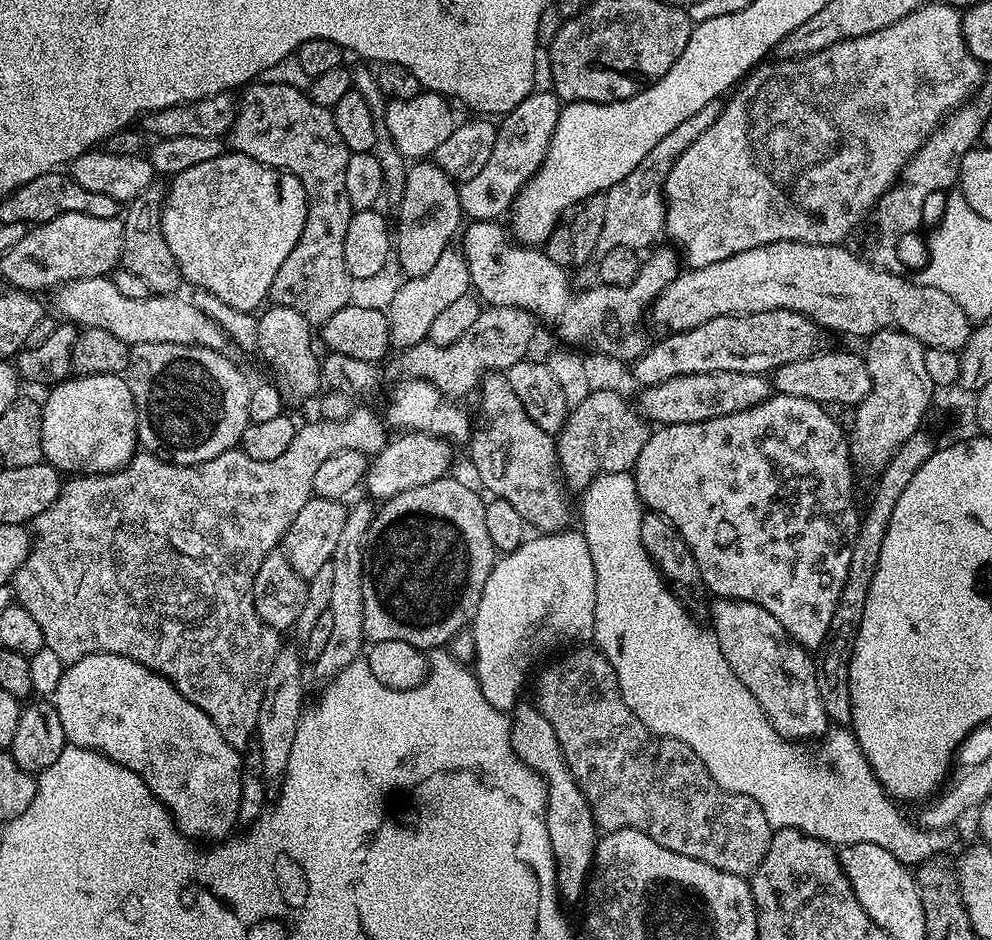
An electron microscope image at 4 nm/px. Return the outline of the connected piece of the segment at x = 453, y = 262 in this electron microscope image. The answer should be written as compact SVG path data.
M449 246L444 251L442 258L427 274L413 276L403 281L405 284L392 296L392 301L386 307L388 317L388 339L391 347L396 350L403 350L423 344L428 340L428 331L446 306L452 305L457 298L469 295L472 288L472 279L468 269L468 260L463 251Z

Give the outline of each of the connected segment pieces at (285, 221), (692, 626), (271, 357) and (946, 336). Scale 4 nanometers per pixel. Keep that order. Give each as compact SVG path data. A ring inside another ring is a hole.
M228 150L225 151L223 156L210 158L210 162L201 162L198 166L190 166L190 170L182 170L182 174L171 177L164 197L162 234L166 238L166 246L170 246L170 254L174 254L174 258L178 262L181 277L187 283L189 280L193 289L201 288L210 294L218 294L218 298L222 298L222 302L227 302L230 306L234 306L234 310L255 313L269 299L272 283L274 282L274 274L278 274L278 266L282 266L282 262L286 262L290 250L294 250L294 246L304 229L307 213L308 195L297 176L284 172L280 168L266 166L254 158L243 156L241 152Z
M601 472L590 482L590 486L583 493L583 496L584 525L582 525L582 531L586 542L592 545L594 574L596 575L596 632L599 635L608 636L606 655L610 666L614 666L618 682L626 689L626 699L630 710L634 710L634 714L638 719L655 736L673 736L678 738L678 742L686 742L686 746L690 746L690 750L694 750L694 754L698 754L698 758L702 758L702 762L706 766L706 770L710 770L714 782L718 782L718 786L722 786L734 794L746 794L750 798L754 798L754 802L758 802L758 806L762 806L762 810L766 814L766 818L771 822L773 829L793 828L799 832L810 834L819 840L824 840L827 844L833 846L843 846L854 842L874 842L874 846L882 846L882 850L890 850L890 854L894 854L894 858L898 858L903 864L909 866L919 866L939 854L948 854L944 852L950 851L955 846L957 829L955 827L926 828L919 823L913 822L911 824L910 821L906 820L903 814L895 808L897 805L894 803L893 797L889 796L878 782L866 757L857 755L856 734L851 727L829 727L822 740L824 749L813 760L800 749L802 747L797 746L790 739L784 739L776 732L774 726L771 725L763 712L762 706L758 704L750 690L739 681L738 676L727 665L725 658L722 656L722 650L719 649L714 632L705 627L705 625L704 629L700 625L703 623L680 603L675 592L672 591L664 577L660 575L660 571L654 566L650 554L646 554L646 546L642 546L642 534L640 533L642 505L640 496L636 493L636 477L632 472ZM831 760L836 760L836 768L832 768Z
M277 304L265 307L259 313L258 356L272 367L272 372L276 375L275 383L285 401L308 400L316 391L315 396L321 391L322 364L318 356L316 360L316 352L312 349L312 336L314 340L313 325L309 324L305 316L298 314L298 310Z
M770 242L766 246L742 250L742 254L722 258L722 262L714 262L710 266L681 271L674 282L666 290L662 290L662 294L658 294L658 298L652 303L650 320L656 324L668 324L669 333L685 332L694 326L702 326L702 322L710 322L710 318L741 316L781 308L809 316L815 324L829 333L845 332L848 336L867 338L875 332L897 328L900 332L918 338L918 342L925 348L959 352L966 346L974 324L968 319L966 310L962 310L962 306L958 306L958 302L950 298L950 294L942 294L942 290L934 286L922 286L909 277L907 280L904 274L886 272L865 257L864 260L855 256L848 246L838 244Z

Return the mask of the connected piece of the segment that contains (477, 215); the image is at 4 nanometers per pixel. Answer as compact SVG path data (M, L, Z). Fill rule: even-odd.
M534 90L514 110L503 113L496 129L494 150L486 166L474 178L459 185L460 205L465 217L473 220L495 220L511 209L516 196L530 182L530 178L542 166L550 138L554 138L554 126L558 126L562 101L551 90Z

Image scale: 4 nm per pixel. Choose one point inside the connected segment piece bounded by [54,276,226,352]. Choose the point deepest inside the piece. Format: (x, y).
(95, 302)

